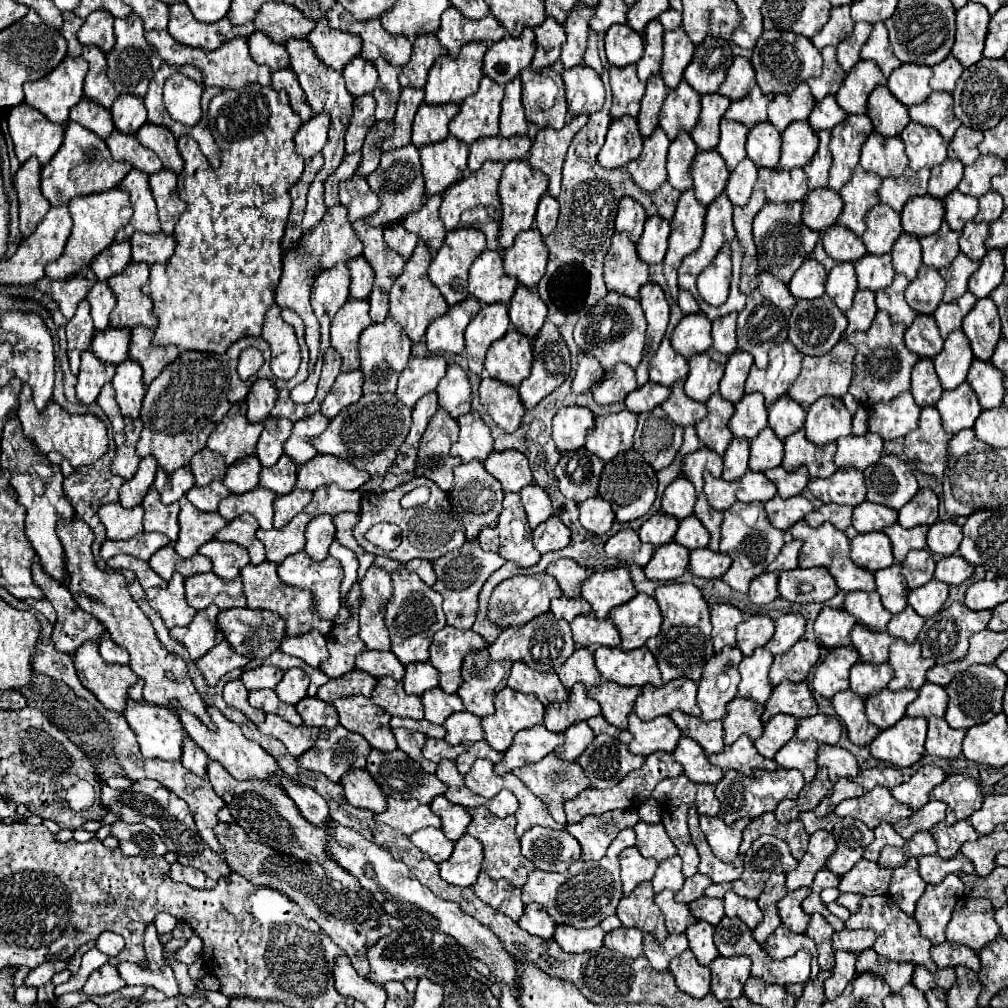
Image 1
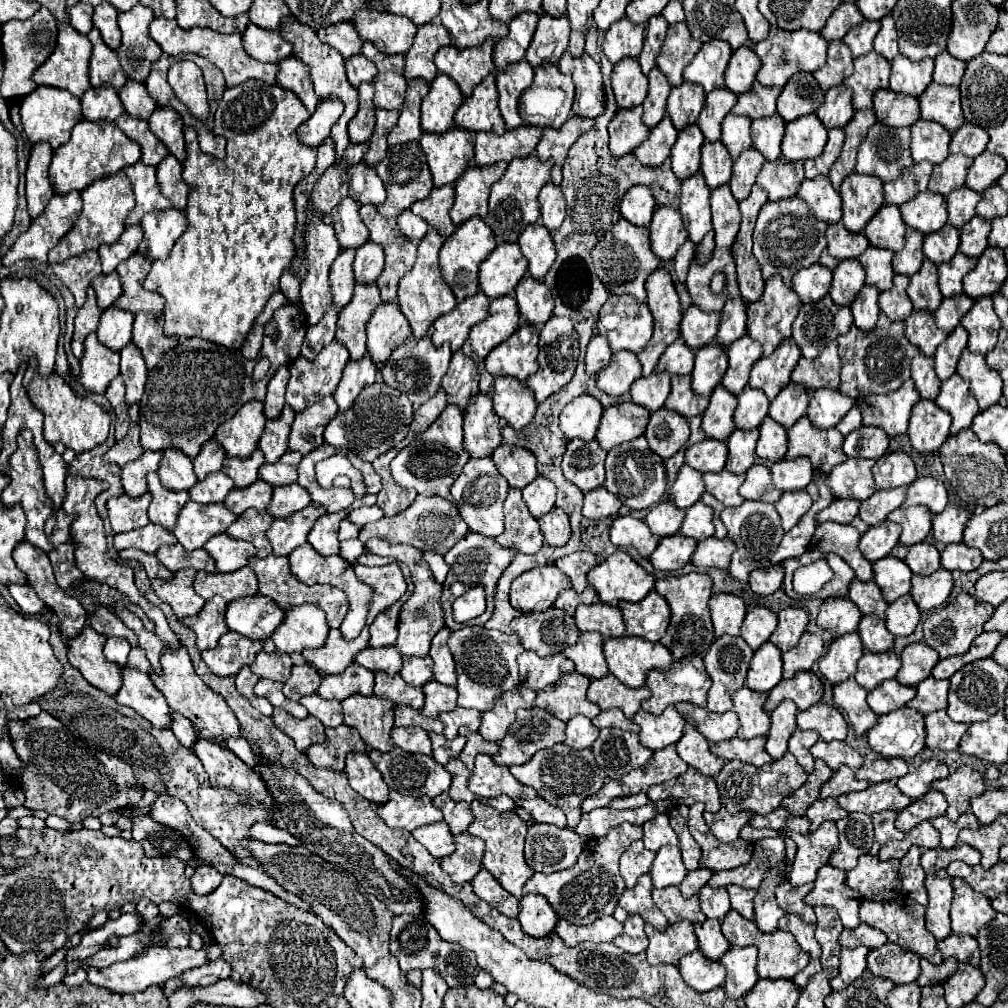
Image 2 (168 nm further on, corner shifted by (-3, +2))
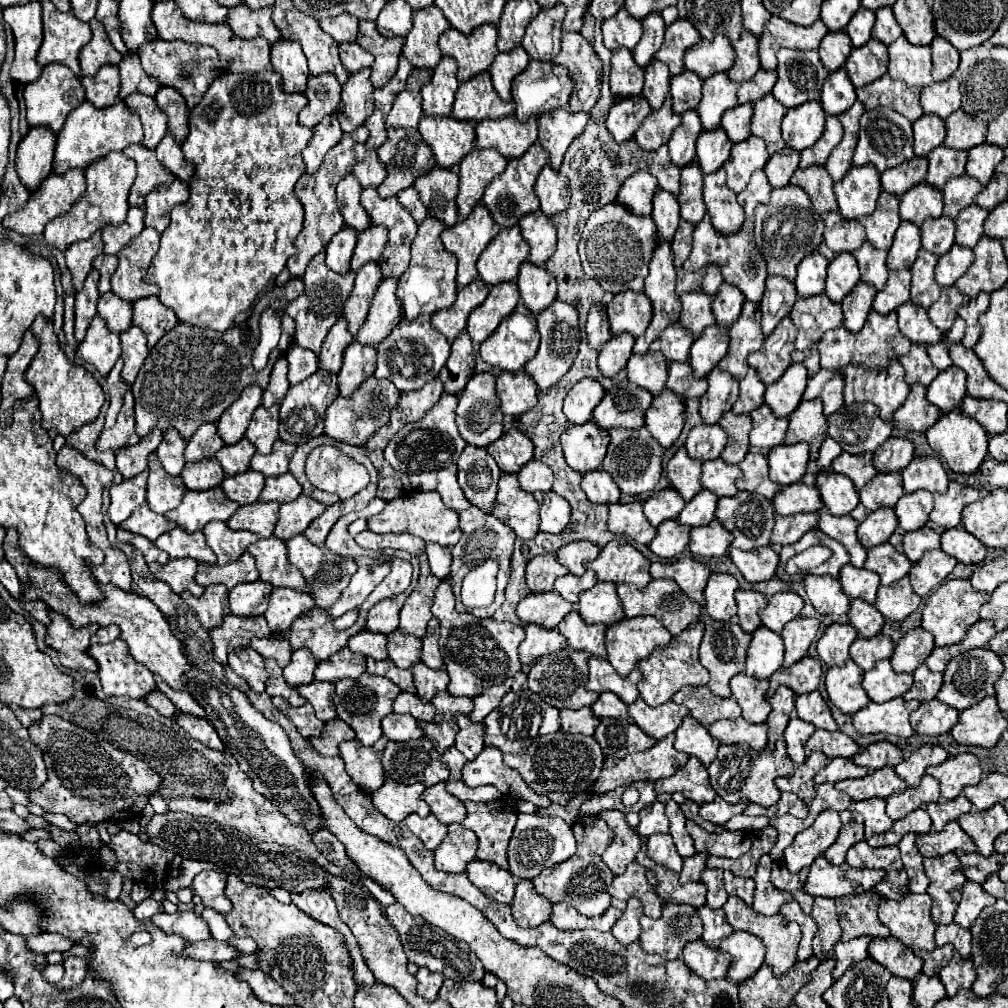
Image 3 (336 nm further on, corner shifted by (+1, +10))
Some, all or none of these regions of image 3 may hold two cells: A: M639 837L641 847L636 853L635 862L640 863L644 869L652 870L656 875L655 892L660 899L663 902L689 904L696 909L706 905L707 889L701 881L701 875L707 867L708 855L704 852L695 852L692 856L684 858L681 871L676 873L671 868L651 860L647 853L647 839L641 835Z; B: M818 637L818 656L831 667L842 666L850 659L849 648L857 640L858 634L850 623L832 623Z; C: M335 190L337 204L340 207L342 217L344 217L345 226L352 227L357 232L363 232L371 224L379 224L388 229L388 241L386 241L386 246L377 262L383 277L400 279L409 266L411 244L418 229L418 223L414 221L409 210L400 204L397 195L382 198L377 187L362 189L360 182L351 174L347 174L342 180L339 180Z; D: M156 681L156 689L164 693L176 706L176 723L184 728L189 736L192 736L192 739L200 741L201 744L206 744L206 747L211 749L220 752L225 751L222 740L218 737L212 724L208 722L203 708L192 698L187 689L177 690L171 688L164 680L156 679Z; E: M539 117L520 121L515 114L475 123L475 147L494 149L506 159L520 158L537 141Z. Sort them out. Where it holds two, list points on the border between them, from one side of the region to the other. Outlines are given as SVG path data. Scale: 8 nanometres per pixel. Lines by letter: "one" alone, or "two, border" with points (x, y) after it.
A: two, border (679, 873), (678, 880), (681, 883), (700, 881)
B: one
C: two, border (362, 189), (359, 202), (368, 214), (371, 223)
D: two, border (177, 709), (192, 714), (206, 718)
E: one

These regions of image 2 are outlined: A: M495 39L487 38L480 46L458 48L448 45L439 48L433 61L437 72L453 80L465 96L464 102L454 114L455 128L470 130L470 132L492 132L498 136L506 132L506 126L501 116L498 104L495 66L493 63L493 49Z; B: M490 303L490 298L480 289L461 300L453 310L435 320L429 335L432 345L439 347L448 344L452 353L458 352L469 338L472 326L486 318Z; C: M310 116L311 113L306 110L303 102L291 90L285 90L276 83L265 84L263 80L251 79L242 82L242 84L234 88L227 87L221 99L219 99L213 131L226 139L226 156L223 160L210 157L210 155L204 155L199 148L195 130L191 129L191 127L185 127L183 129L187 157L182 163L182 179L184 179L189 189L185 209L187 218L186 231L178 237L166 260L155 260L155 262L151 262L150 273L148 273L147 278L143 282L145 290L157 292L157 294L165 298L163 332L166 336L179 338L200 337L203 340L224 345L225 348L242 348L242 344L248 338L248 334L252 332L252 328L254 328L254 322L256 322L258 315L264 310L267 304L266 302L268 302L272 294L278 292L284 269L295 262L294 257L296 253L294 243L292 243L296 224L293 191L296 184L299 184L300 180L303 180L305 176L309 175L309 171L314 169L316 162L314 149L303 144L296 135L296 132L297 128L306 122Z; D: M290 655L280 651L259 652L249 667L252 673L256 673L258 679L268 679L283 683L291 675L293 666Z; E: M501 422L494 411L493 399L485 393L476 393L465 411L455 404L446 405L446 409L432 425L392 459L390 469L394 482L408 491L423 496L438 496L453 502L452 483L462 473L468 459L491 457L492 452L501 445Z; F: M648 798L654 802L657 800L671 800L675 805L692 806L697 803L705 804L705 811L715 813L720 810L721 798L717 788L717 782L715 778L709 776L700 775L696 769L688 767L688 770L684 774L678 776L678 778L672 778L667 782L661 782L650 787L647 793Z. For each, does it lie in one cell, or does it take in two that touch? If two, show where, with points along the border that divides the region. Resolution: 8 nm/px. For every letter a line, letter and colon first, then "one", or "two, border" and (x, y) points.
A: two, border (494, 71), (479, 84), (465, 98)
B: one
C: one
D: one
E: two, border (463, 411), (462, 445), (470, 457)
F: one

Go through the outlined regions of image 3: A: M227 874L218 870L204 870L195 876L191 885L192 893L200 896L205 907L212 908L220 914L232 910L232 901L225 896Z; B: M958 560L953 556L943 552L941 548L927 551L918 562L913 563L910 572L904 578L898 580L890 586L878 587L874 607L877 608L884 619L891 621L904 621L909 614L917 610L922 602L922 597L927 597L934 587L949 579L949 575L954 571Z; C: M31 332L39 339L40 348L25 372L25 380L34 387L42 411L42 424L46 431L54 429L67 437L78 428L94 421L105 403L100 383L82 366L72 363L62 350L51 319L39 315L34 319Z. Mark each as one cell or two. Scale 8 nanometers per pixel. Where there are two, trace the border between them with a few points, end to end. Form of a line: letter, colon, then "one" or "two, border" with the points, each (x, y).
A: one
B: two, border (907, 574), (910, 587), (921, 597)
C: one

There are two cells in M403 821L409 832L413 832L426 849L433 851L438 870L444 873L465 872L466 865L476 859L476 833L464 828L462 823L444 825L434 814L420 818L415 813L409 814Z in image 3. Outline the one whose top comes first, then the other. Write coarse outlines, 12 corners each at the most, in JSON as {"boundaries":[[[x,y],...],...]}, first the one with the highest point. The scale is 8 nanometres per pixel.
{"boundaries":[[[412,813],[403,821],[430,851],[439,848],[447,825],[434,814]],[[462,823],[447,825],[433,850],[435,867],[465,872],[476,859],[478,839]]]}

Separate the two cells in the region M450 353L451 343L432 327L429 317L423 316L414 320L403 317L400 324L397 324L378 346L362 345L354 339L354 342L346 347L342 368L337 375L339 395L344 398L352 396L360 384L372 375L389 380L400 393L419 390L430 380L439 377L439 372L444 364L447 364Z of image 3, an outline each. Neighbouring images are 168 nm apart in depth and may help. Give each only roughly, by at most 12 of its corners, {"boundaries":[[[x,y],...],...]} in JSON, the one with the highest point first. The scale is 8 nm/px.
{"boundaries":[[[403,317],[375,346],[374,375],[423,388],[451,353],[431,319]],[[354,339],[338,376],[347,398],[377,368],[377,348]]]}

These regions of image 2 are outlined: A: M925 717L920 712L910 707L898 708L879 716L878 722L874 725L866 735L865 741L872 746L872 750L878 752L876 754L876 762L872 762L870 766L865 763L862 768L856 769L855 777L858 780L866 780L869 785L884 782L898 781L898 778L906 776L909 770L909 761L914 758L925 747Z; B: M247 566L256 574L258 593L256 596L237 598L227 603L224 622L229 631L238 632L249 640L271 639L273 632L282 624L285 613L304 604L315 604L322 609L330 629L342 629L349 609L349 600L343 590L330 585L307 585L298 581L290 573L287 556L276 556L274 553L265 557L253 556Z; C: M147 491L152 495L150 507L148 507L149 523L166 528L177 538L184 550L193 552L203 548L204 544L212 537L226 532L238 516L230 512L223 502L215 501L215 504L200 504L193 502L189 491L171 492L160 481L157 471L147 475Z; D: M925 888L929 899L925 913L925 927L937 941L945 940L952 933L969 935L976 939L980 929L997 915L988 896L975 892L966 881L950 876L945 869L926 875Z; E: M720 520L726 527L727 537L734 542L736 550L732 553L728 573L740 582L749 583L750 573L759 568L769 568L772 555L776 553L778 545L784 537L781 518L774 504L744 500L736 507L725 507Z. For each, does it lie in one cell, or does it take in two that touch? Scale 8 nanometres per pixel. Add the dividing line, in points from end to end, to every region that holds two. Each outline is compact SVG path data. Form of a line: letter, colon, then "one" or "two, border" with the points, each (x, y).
A: two, border (878, 757), (901, 757), (906, 761)
B: two, border (257, 595), (269, 597), (284, 613)
C: two, border (190, 498), (177, 515), (172, 532)
D: two, border (955, 877), (952, 881), (953, 895), (949, 912), (950, 928), (953, 932)
E: one

